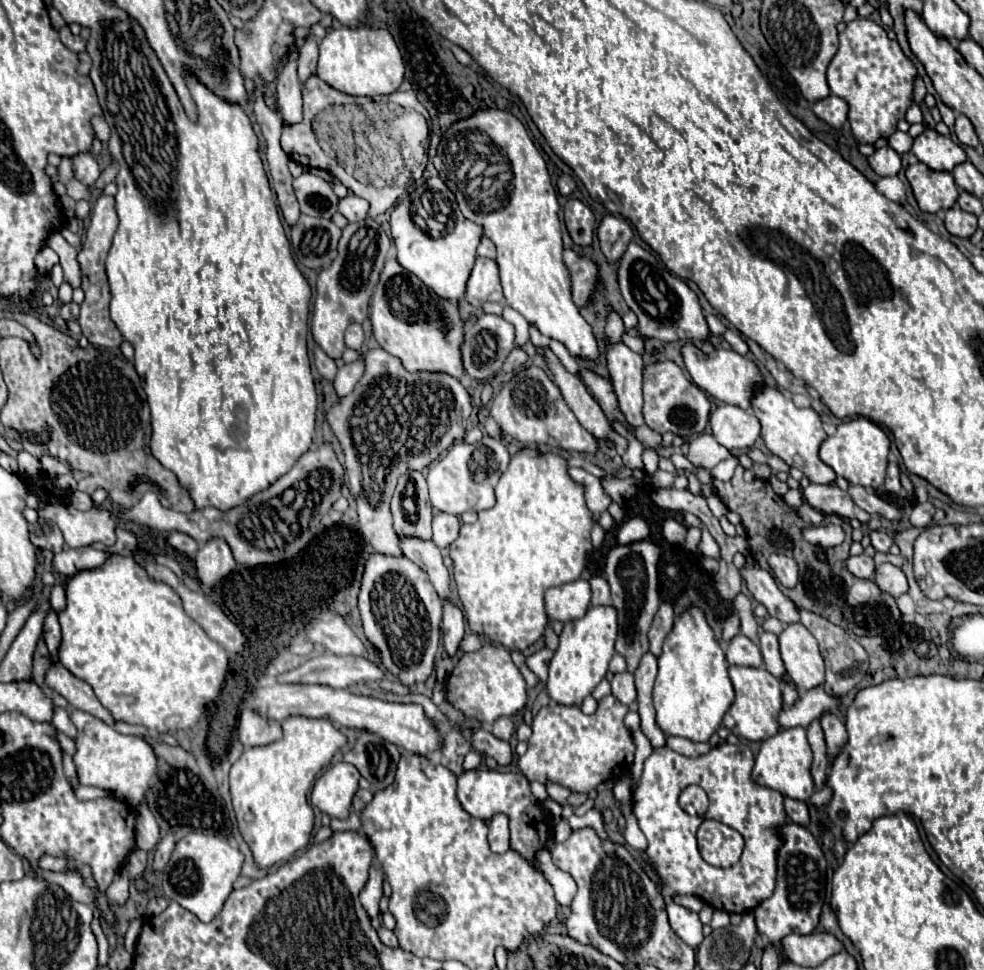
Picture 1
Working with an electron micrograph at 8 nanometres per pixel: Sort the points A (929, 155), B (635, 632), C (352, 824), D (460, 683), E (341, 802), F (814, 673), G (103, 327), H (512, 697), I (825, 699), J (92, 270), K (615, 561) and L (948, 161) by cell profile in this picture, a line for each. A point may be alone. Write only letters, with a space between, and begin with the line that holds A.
A L
B K
C
D H
E
F
G J
I

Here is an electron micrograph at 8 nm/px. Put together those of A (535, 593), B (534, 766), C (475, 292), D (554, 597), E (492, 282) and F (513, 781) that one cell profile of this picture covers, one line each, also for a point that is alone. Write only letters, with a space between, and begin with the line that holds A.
A
B
C E
D
F

